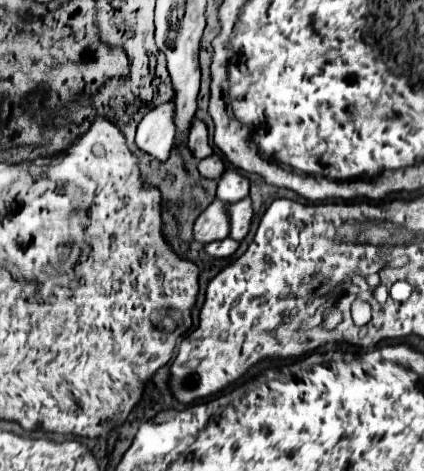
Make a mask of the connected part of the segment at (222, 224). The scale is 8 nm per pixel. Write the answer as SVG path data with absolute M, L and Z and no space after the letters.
M215 198L211 202L211 206L207 206L195 226L193 226L193 232L195 232L195 240L207 244L207 242L213 242L213 240L223 240L229 236L229 214L227 214L227 202Z

